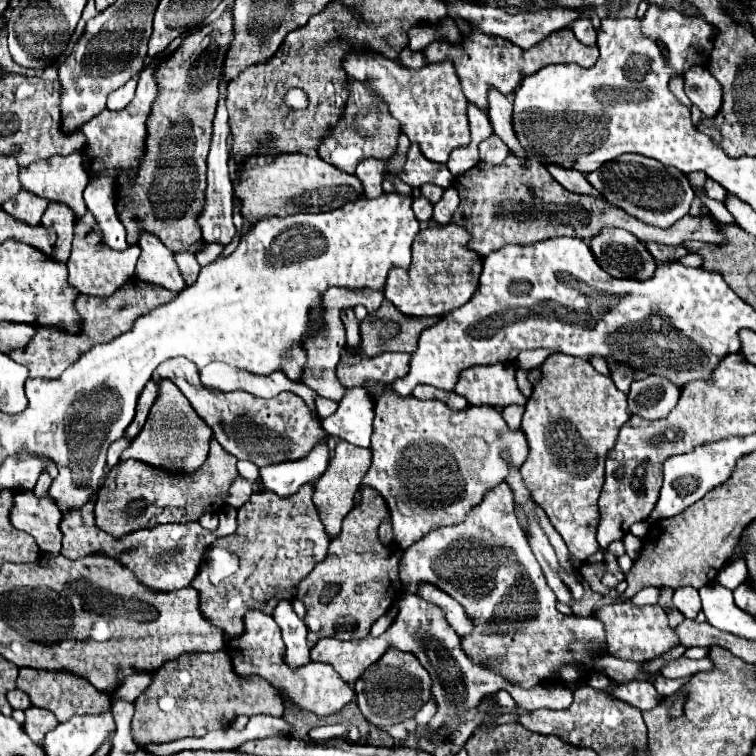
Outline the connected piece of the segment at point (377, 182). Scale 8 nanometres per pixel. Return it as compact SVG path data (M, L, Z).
M364 159L356 167L356 177L362 181L362 185L370 185L370 189L364 189L362 195L368 199L374 199L382 195L382 173L384 173L386 161L382 159Z

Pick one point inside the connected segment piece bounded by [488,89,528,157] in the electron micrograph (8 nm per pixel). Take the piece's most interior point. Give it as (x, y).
(500, 113)

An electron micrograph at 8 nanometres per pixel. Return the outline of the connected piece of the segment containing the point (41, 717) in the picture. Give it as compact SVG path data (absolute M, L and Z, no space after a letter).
M32 706L25 711L25 731L31 740L38 745L42 743L44 735L50 729L54 729L56 725L58 725L56 717L46 709Z

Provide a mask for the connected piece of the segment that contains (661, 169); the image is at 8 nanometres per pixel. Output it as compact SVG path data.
M620 155L614 161L608 161L604 167L588 173L586 179L590 185L594 185L594 189L598 189L598 193L602 193L606 201L654 227L670 227L688 215L692 199L696 197L682 171L674 167L666 169L662 163L642 155Z

